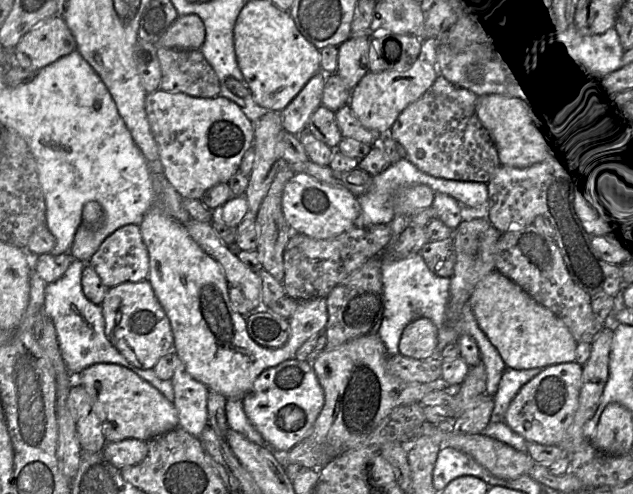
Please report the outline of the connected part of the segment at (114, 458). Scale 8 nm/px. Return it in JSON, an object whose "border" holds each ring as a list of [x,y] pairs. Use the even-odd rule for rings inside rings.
{"border":[[[134,438],[108,442],[102,453],[110,463],[122,470],[139,464],[147,456],[148,444],[147,441]]]}

